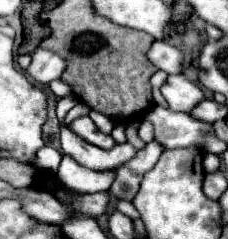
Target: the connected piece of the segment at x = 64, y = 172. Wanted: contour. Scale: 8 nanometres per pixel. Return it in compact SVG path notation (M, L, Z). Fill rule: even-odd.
M62 158L60 168L58 168L58 182L70 190L76 190L81 194L92 194L101 191L108 191L114 178L116 170L108 172L96 172L88 168L82 168L70 158Z

